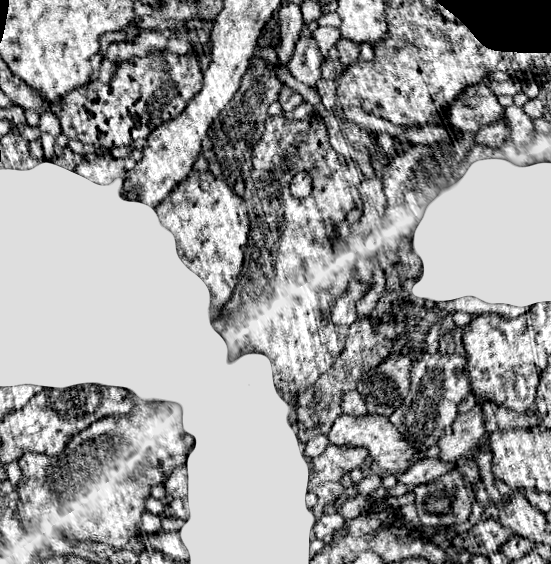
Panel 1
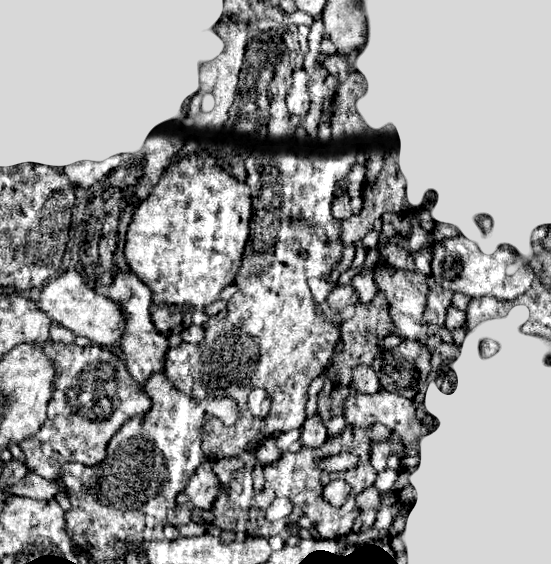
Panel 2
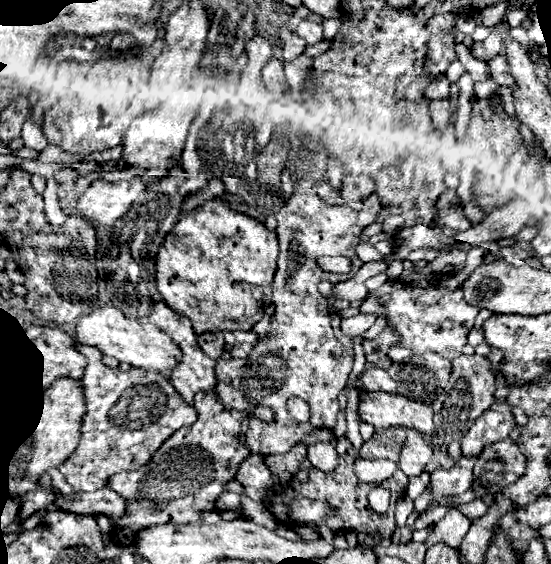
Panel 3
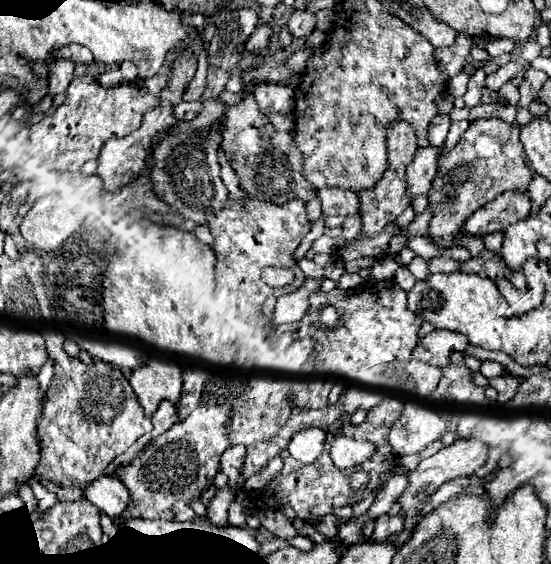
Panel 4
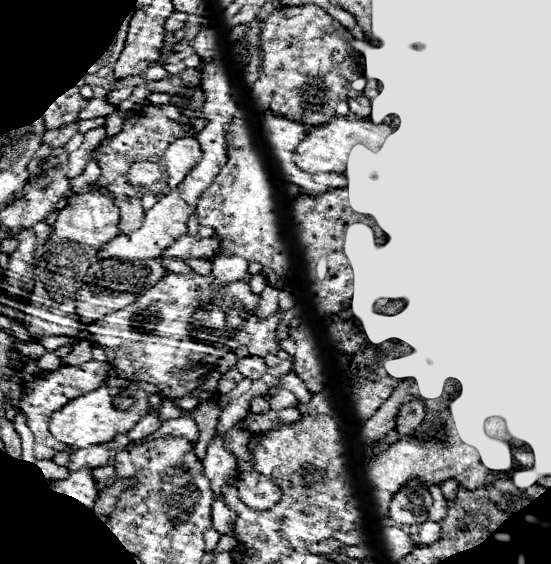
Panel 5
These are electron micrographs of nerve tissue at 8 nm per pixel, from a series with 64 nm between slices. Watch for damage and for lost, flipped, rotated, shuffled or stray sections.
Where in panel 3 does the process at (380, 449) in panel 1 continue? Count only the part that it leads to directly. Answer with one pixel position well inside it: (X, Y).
(377, 410)

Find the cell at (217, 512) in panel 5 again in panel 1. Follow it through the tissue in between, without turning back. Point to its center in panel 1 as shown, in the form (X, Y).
(490, 139)

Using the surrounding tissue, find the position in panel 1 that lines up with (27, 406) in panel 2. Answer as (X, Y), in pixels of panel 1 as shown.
(8, 397)

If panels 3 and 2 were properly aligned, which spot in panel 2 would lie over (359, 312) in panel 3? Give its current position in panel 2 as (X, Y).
(341, 288)

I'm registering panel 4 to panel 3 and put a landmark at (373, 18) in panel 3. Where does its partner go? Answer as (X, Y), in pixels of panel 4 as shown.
(370, 9)

